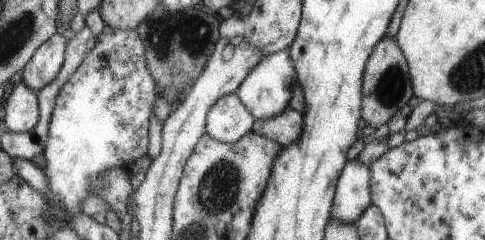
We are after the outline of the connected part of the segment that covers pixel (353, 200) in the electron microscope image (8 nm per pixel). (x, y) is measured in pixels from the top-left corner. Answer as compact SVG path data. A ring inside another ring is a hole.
M350 159L334 187L329 221L354 224L370 203L370 167Z

